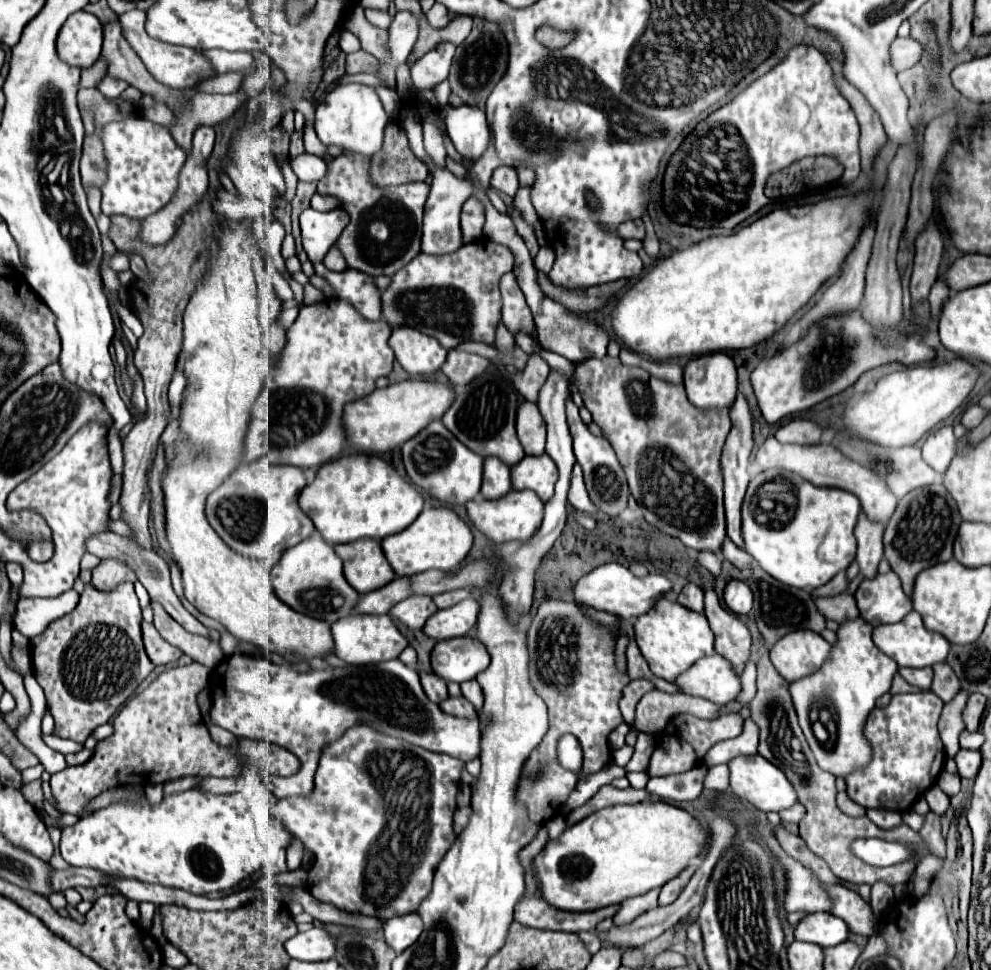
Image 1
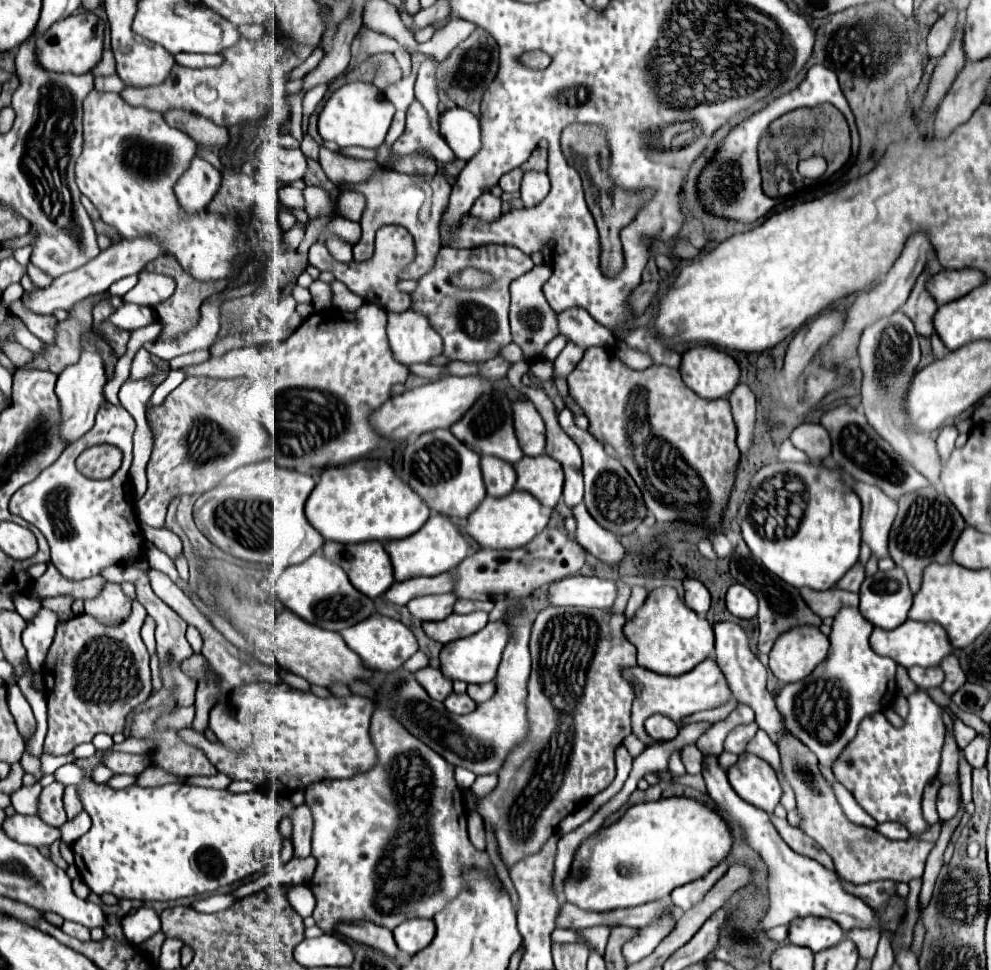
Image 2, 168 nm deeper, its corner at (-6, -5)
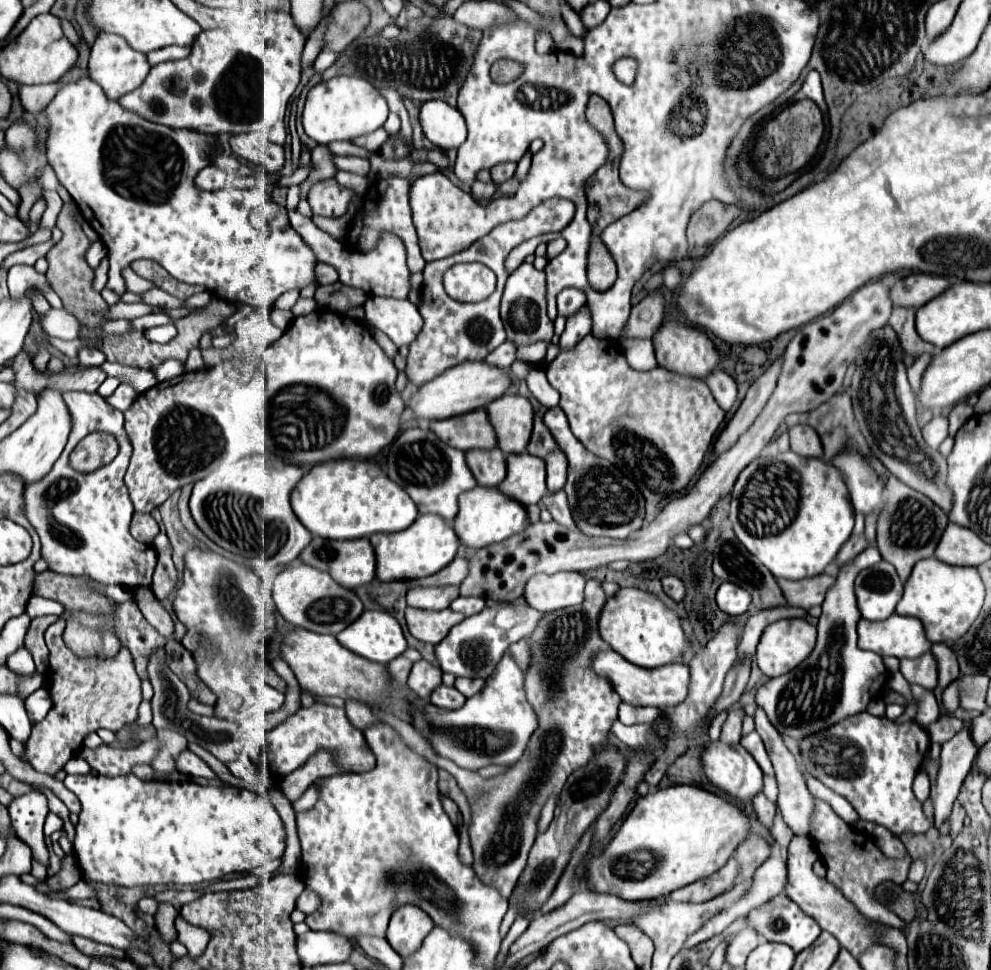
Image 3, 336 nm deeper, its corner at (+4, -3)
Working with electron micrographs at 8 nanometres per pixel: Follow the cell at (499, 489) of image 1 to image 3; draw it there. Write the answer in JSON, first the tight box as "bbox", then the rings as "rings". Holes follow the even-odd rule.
{"bbox":[465,450,505,486],"rings":[[[469,450],[465,454],[479,486],[499,486],[505,478],[505,454],[495,450]]]}

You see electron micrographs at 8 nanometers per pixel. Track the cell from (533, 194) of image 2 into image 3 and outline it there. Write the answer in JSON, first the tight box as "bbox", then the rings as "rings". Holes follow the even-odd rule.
{"bbox":[515,152,531,182],"rings":[[[527,152],[519,162],[517,162],[517,172],[515,172],[515,178],[519,182],[523,182],[529,174],[529,168],[531,168],[531,152]]]}

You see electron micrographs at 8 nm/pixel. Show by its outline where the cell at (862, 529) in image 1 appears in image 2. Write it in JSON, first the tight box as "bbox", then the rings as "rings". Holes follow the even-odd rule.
{"bbox":[853,482,897,558],"rings":[[[855,482],[853,490],[857,492],[863,504],[863,518],[861,518],[863,540],[871,546],[877,558],[883,558],[887,556],[887,536],[897,514],[897,502],[885,496],[881,488],[873,488],[873,484]]]}

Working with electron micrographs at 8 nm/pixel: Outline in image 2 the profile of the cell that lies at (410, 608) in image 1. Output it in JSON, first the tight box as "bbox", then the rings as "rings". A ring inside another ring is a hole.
{"bbox":[407,594,457,622],"rings":[[[453,594],[421,596],[421,598],[413,598],[407,604],[407,608],[421,622],[425,622],[425,620],[445,620],[453,612],[455,600],[457,600],[457,596],[453,596]]]}

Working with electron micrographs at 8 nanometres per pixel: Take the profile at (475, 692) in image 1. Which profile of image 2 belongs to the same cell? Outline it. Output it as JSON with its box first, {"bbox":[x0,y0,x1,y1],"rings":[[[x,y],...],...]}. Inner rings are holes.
{"bbox":[467,682,495,704],"rings":[[[485,682],[485,684],[469,684],[467,694],[479,704],[489,700],[495,694],[495,682]]]}

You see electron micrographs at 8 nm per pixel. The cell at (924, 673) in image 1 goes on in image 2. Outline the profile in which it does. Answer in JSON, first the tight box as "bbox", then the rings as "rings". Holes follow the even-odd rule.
{"bbox":[909,666,945,690],"rings":[[[913,666],[913,668],[909,668],[909,676],[919,688],[927,690],[927,688],[937,688],[943,682],[945,674],[943,674],[943,670],[939,666],[933,666],[933,668]]]}

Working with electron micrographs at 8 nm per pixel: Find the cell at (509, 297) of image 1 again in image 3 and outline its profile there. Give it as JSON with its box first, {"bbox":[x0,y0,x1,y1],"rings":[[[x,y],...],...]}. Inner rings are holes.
{"bbox":[500,262,553,346],"rings":[[[523,262],[505,284],[505,292],[500,303],[500,316],[505,324],[507,340],[511,340],[515,346],[527,346],[535,344],[539,340],[549,342],[553,338],[553,322],[547,316],[545,306],[545,272],[535,270],[533,264]]]}

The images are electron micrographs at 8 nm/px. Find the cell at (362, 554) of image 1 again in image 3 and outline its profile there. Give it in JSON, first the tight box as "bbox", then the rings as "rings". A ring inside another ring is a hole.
{"bbox":[299,536,375,590],"rings":[[[315,536],[311,540],[311,546],[307,546],[307,550],[303,550],[299,560],[307,562],[309,566],[315,566],[317,570],[327,570],[335,578],[335,582],[339,582],[341,586],[347,586],[351,590],[365,586],[375,578],[375,552],[367,538],[327,542],[327,540]]]}

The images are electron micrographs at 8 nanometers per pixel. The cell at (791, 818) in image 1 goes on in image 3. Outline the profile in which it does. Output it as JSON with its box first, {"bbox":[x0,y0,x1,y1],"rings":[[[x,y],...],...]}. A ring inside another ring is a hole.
{"bbox":[741,732,775,776],"rings":[[[751,732],[751,734],[743,736],[743,738],[741,738],[741,746],[755,758],[755,762],[761,766],[761,770],[763,770],[765,776],[775,776],[773,766],[771,766],[771,760],[769,760],[769,756],[767,756],[767,752],[765,752],[763,740],[759,738],[757,732]]]}

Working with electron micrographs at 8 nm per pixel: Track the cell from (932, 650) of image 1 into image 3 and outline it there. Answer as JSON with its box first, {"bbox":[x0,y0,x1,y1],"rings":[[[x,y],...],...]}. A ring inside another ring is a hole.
{"bbox":[857,614,931,658],"rings":[[[893,614],[883,622],[861,620],[857,626],[859,648],[871,650],[881,656],[895,658],[919,658],[931,650],[925,628],[919,618]]]}

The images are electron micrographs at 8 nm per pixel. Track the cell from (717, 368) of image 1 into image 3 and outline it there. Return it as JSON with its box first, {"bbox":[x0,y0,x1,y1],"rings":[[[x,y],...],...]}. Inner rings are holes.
{"bbox":[653,322,719,380],"rings":[[[665,322],[657,334],[653,336],[653,346],[655,346],[655,354],[657,354],[657,362],[659,366],[675,372],[675,374],[683,374],[683,376],[691,376],[691,378],[699,378],[705,380],[719,364],[719,352],[715,350],[713,342],[707,338],[705,332],[689,328],[685,324],[677,324],[677,322]]]}

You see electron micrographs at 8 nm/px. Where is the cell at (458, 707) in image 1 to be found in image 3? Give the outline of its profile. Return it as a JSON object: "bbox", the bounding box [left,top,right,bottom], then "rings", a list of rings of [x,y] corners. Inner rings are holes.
{"bbox":[431,686,465,710],"rings":[[[439,686],[433,690],[431,694],[431,704],[435,704],[437,708],[445,708],[445,710],[457,710],[465,704],[465,696],[457,690],[457,688],[447,688],[447,686]]]}

